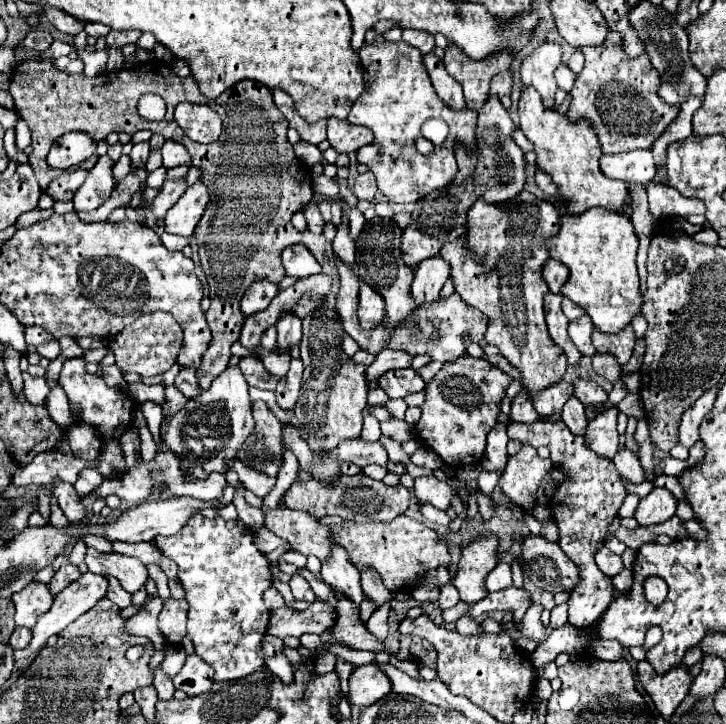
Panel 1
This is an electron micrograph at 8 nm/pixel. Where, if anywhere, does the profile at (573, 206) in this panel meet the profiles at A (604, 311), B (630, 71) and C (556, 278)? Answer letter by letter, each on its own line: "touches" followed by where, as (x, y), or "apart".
A: touches (594, 207)
B: touches (591, 127)
C: apart

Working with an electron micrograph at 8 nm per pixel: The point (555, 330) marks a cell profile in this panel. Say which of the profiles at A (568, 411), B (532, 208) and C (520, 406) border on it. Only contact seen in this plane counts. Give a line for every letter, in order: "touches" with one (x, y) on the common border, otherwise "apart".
A: apart
B: touches (548, 331)
C: apart

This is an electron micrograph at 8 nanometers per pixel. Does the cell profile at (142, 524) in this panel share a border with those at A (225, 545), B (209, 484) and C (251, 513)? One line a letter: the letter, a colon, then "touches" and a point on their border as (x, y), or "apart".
A: touches (178, 531)
B: touches (194, 496)
C: touches (236, 493)

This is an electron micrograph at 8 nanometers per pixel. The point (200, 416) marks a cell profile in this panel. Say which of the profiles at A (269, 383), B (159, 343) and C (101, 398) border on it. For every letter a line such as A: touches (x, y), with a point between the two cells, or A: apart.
A: touches (243, 375)
B: apart
C: apart

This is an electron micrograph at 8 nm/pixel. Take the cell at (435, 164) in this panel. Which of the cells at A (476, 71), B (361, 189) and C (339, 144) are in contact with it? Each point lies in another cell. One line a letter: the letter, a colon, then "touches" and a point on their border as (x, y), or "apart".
A: touches (471, 109)
B: touches (375, 179)
C: touches (364, 126)

